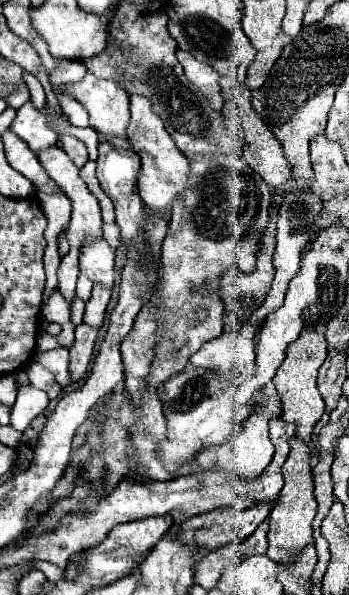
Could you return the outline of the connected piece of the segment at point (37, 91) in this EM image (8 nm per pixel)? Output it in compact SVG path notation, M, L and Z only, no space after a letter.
M27 72L27 74L25 74L25 84L27 84L29 94L31 94L29 100L33 102L33 106L37 106L37 110L41 110L41 96L45 96L41 82L39 82L37 78L33 78L33 76Z

